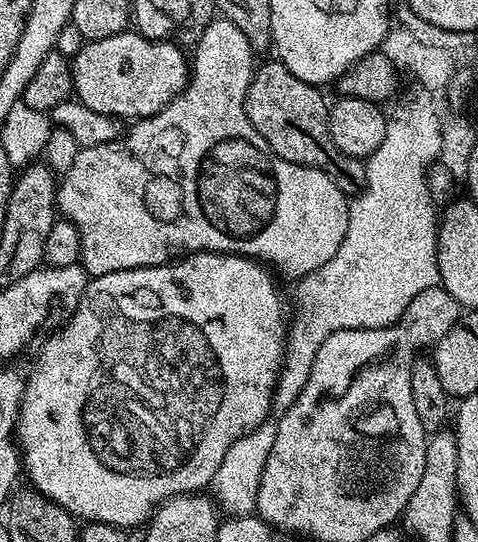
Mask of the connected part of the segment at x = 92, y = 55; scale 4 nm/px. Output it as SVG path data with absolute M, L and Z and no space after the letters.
M123 32L104 40L87 42L72 60L77 101L93 112L113 115L120 120L141 120L159 114L173 98L177 98L186 89L186 83L192 74L191 67L186 67L186 58L182 55L181 48L173 46L174 44L170 40L146 38L137 32Z

